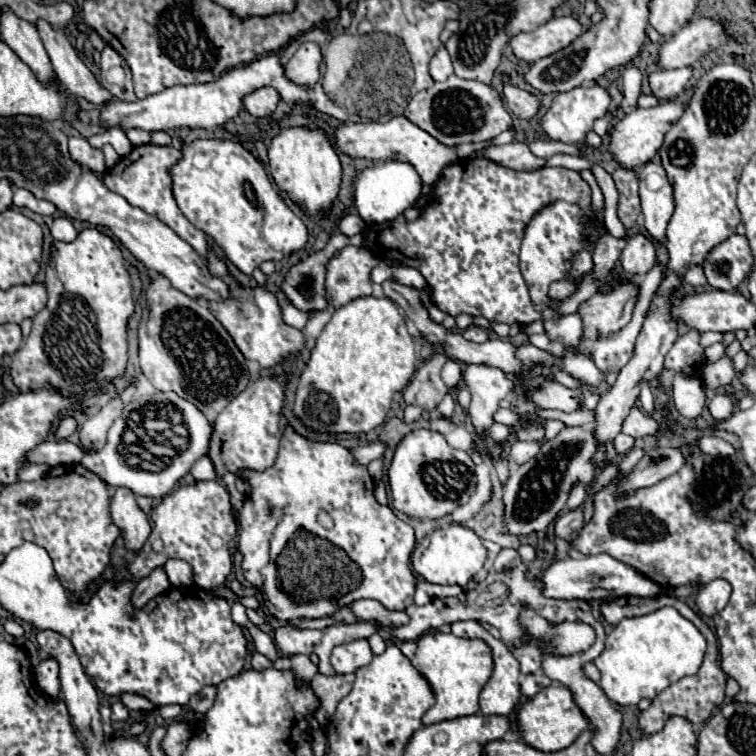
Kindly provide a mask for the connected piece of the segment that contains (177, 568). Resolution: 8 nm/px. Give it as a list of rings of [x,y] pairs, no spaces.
[[[171,558],[171,560],[165,562],[163,568],[165,568],[165,574],[167,574],[171,586],[183,588],[185,584],[195,584],[195,580],[193,580],[193,568],[185,560]]]

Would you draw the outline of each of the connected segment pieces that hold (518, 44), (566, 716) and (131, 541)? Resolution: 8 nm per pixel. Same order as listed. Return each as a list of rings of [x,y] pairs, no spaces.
[[[559,16],[545,24],[541,24],[537,30],[527,34],[517,34],[509,40],[509,46],[513,48],[513,54],[525,62],[537,62],[539,58],[551,56],[553,52],[559,52],[561,48],[567,48],[577,36],[581,36],[583,26],[573,16]]]
[[[549,686],[517,708],[517,728],[521,740],[541,752],[557,752],[567,748],[583,730],[587,730],[587,726],[587,718],[575,706],[573,696],[565,686]]]
[[[117,488],[111,498],[111,518],[113,524],[123,532],[125,548],[133,554],[141,552],[145,540],[149,538],[151,526],[147,516],[135,502],[135,494],[125,488]]]

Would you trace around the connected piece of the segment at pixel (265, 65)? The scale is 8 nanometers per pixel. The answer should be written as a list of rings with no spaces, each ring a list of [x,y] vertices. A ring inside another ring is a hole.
[[[313,30],[307,32],[303,36],[299,36],[297,40],[293,40],[287,48],[283,48],[283,52],[275,52],[269,54],[265,58],[257,58],[247,66],[237,66],[229,72],[225,72],[217,82],[209,82],[209,84],[197,84],[197,86],[173,86],[167,88],[155,96],[147,96],[145,100],[137,100],[137,102],[113,102],[103,106],[101,110],[101,128],[103,130],[111,130],[111,128],[123,128],[123,130],[131,130],[131,128],[141,128],[145,132],[169,132],[175,128],[215,128],[215,126],[223,126],[227,120],[233,120],[235,116],[239,116],[241,110],[245,110],[245,96],[249,92],[255,92],[257,88],[265,88],[265,86],[273,86],[275,90],[279,90],[279,94],[283,96],[285,102],[289,104],[303,104],[309,108],[315,108],[317,112],[323,114],[335,114],[335,106],[333,102],[325,96],[321,84],[317,84],[311,92],[305,88],[299,88],[295,84],[291,84],[285,76],[283,76],[283,68],[289,62],[289,58],[297,52],[297,48],[307,42],[313,40],[317,44],[327,44],[327,34],[321,30]]]

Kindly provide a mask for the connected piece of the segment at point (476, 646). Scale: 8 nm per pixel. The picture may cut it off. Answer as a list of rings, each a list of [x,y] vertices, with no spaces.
[[[429,632],[417,640],[417,652],[411,664],[429,682],[435,694],[435,706],[423,716],[423,724],[437,724],[443,720],[453,720],[461,716],[473,716],[479,710],[479,694],[491,676],[493,660],[491,648],[483,640],[457,638],[445,632]]]

